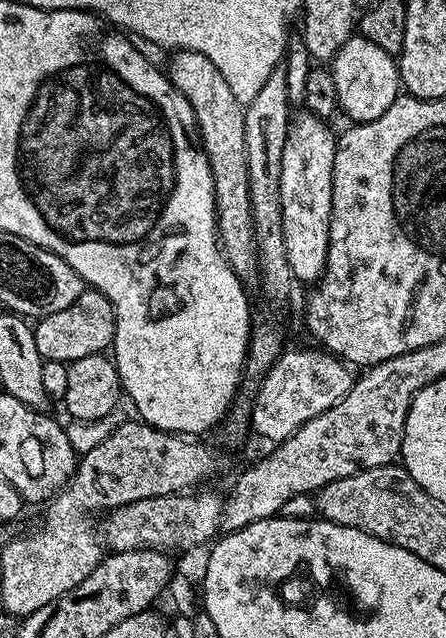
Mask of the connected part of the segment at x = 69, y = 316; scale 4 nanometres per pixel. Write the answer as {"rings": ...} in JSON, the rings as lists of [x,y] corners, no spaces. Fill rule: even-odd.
{"rings":[[[83,289],[80,297],[68,305],[68,309],[60,309],[60,313],[37,320],[33,329],[36,349],[42,354],[43,360],[51,359],[69,365],[80,357],[103,354],[113,344],[114,310],[108,297],[93,289]]]}

